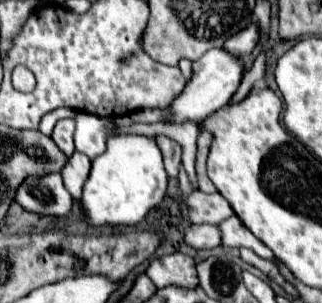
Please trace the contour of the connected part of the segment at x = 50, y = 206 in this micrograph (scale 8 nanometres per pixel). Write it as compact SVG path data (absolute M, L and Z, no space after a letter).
M60 173L28 177L16 191L16 203L28 211L56 217L64 217L72 209L72 197L66 191Z

